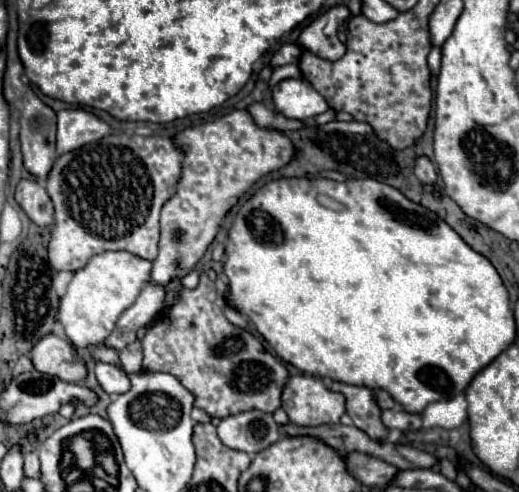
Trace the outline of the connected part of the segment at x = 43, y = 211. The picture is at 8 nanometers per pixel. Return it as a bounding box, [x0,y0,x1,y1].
[16,179,54,225]

